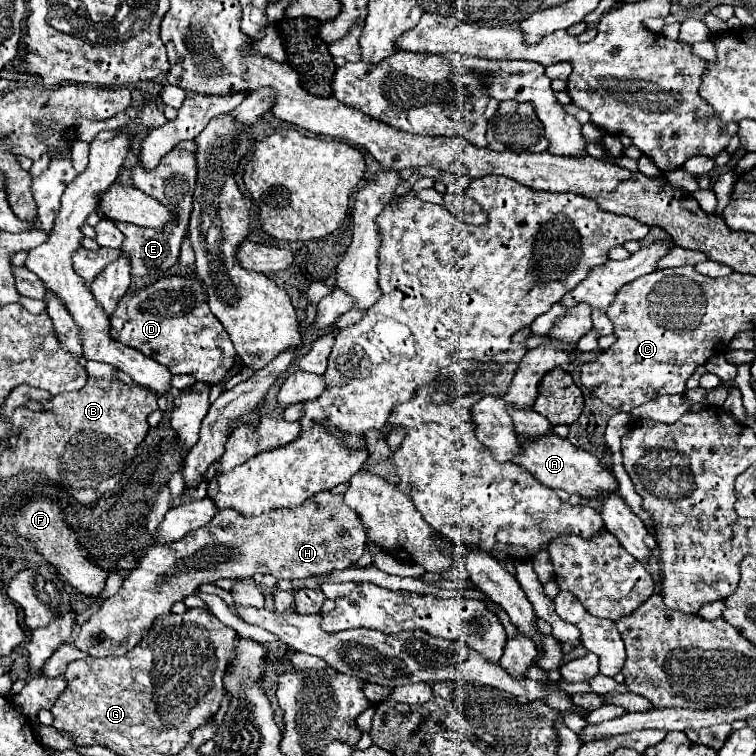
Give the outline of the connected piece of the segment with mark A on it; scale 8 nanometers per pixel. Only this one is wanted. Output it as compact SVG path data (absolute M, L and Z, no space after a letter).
M557 435L543 437L543 441L537 441L537 445L527 445L523 441L523 457L521 457L521 467L525 467L537 481L551 489L563 489L569 495L579 495L585 499L599 499L601 495L611 495L617 493L619 481L615 479L613 471L607 469L599 457L575 447L569 443L569 439L561 439Z

